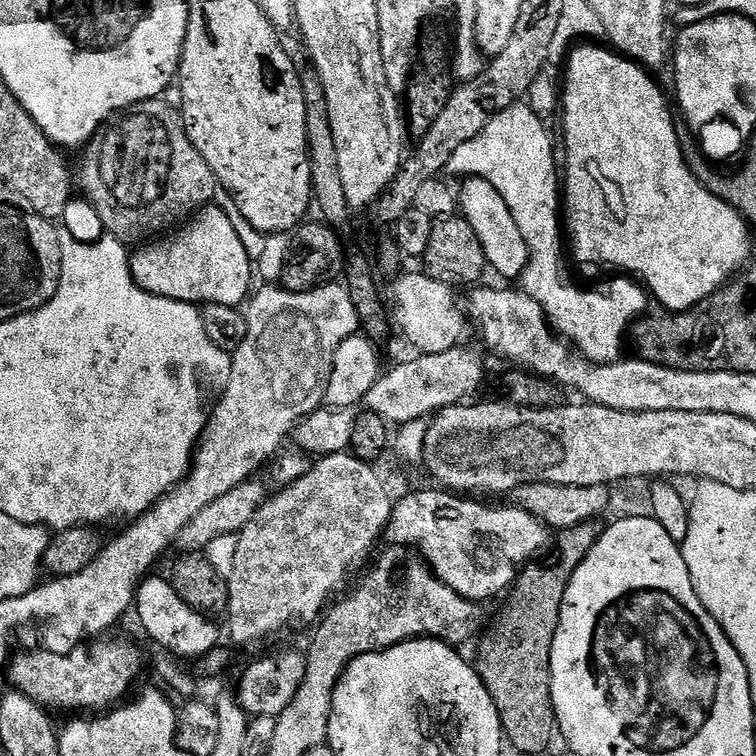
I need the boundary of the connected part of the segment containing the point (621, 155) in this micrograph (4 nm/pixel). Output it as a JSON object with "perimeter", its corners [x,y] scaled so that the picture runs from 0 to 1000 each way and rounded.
{"perimeter":[[[767,63],[750,75],[751,97],[743,106],[743,153],[746,148],[746,206],[751,210],[751,224],[743,228],[743,280],[749,287],[749,317],[757,321],[757,333],[772,349],[811,349],[815,354],[827,354],[856,385],[861,396],[869,397],[885,414],[909,413],[919,402],[944,389],[968,370],[996,343],[996,308],[974,276],[967,275],[954,259],[946,257],[930,243],[910,222],[905,212],[905,198],[899,194],[894,179],[896,160],[889,159],[889,148],[873,123],[873,116],[861,106],[858,97],[840,79],[832,79],[824,71],[799,63]]]}

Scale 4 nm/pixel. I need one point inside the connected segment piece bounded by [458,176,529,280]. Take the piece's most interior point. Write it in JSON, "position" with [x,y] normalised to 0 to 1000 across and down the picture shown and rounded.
{"position":[667,328]}

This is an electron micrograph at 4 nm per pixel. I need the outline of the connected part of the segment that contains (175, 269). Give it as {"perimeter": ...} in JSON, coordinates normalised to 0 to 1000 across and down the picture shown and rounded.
{"perimeter":[[[271,272],[226,310],[202,316],[181,328],[185,329],[181,333],[176,332],[172,339],[175,366],[184,381],[205,392],[239,397],[261,405],[292,402],[300,407],[316,409],[335,385],[336,347],[325,336],[325,325],[320,325],[315,310],[310,306],[310,298],[304,295],[304,288],[299,288],[292,275]]]}

